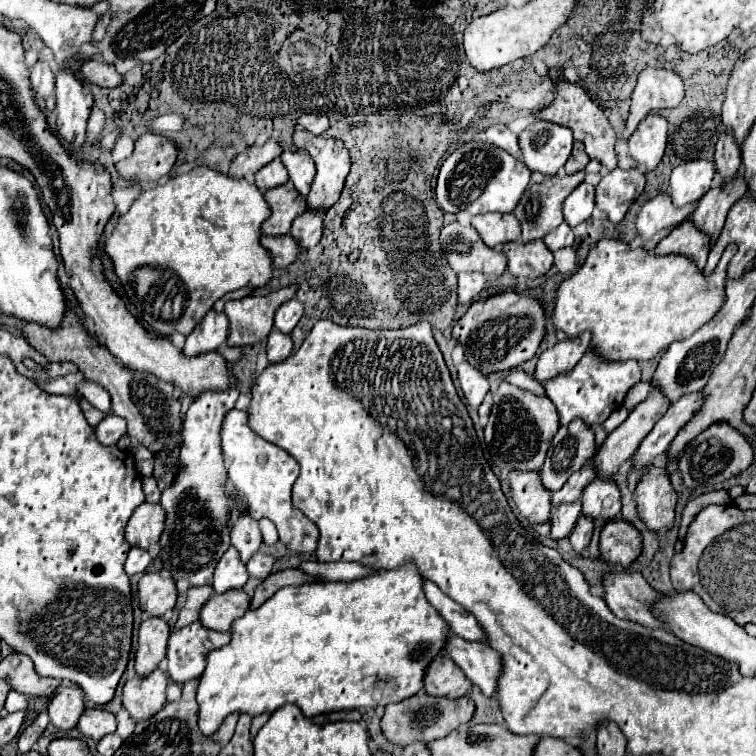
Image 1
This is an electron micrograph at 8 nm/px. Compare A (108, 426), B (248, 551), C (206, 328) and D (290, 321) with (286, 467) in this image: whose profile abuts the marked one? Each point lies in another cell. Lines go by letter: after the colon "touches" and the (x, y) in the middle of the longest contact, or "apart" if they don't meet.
A: apart
B: touches (251, 516)
C: apart
D: apart

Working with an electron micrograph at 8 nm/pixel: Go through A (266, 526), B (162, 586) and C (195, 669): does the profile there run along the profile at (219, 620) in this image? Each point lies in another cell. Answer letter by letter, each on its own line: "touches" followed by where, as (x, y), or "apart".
A: apart
B: apart
C: touches (212, 629)

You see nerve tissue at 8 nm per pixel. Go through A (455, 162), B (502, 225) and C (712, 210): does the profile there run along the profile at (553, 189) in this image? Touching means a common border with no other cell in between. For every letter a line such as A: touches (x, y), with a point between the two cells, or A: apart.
A: touches (520, 197)
B: touches (519, 224)
C: apart

